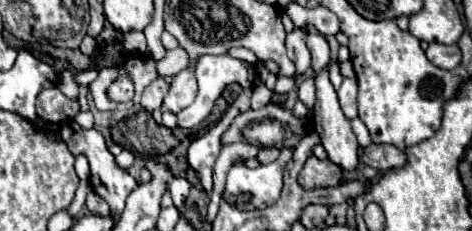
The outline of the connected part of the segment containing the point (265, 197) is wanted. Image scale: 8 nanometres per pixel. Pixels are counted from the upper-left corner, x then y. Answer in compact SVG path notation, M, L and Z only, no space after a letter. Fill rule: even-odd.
M281 148L281 156L267 166L233 166L227 174L223 198L239 210L263 210L273 206L281 196L283 172L289 158L293 158L293 150Z

